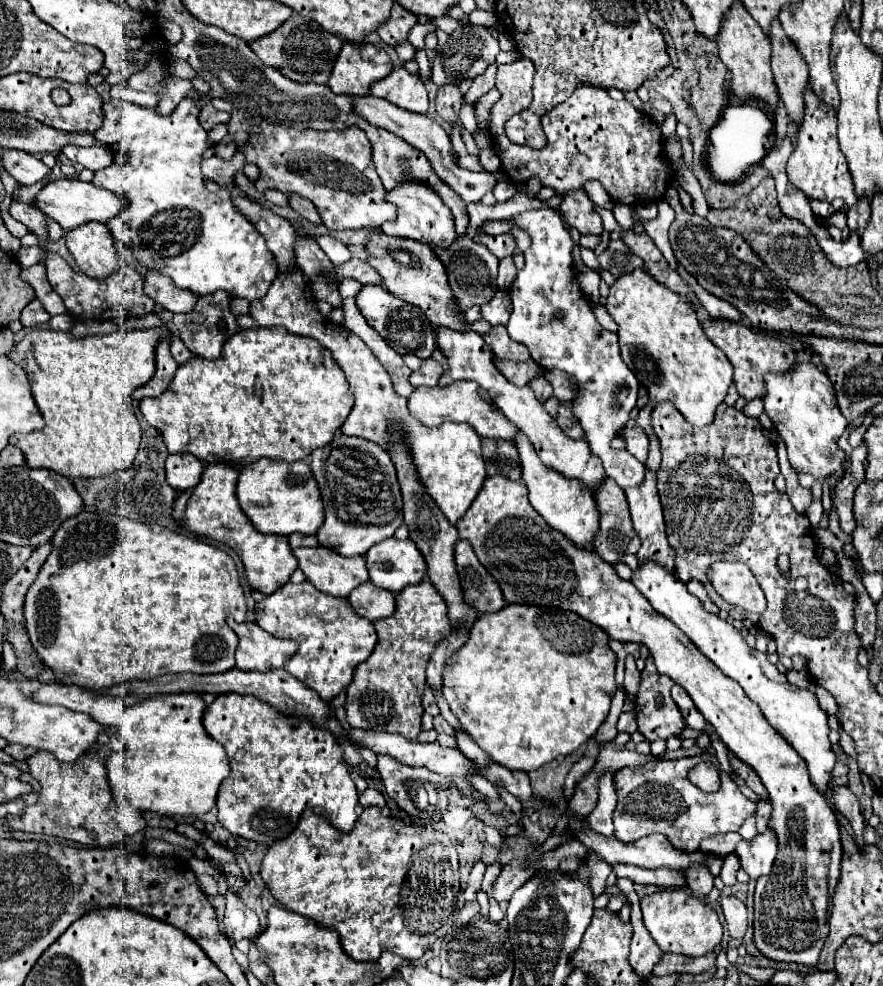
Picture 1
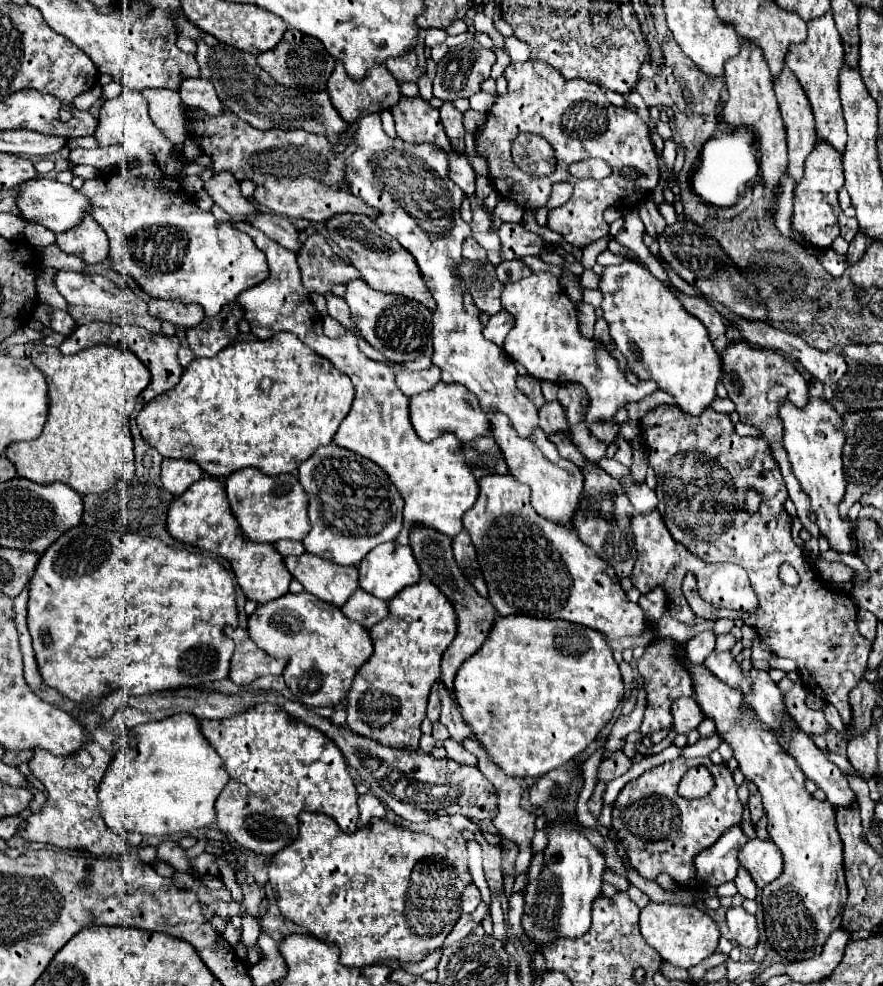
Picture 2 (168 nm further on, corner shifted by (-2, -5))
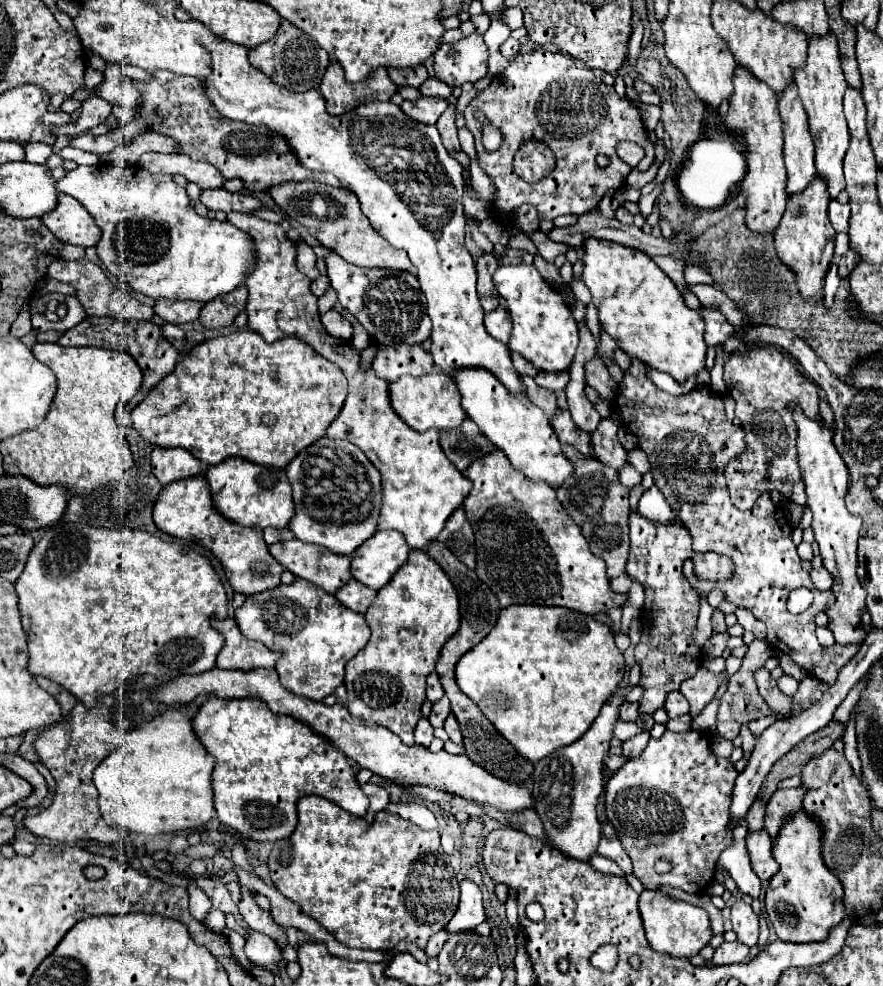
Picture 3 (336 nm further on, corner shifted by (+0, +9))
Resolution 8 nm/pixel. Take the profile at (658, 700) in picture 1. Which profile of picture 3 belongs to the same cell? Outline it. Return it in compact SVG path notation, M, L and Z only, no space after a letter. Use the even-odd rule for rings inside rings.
M633 512L629 516L629 528L631 528L629 536L631 552L627 560L627 574L645 586L645 606L641 612L643 634L641 642L635 646L635 658L641 664L639 686L643 688L643 698L639 700L639 712L653 714L657 708L663 706L665 696L671 690L677 690L681 680L691 678L697 672L699 662L703 662L703 652L701 648L695 648L693 642L693 632L699 612L699 596L681 572L683 562L691 556L699 578L715 582L731 578L733 564L727 556L719 556L713 552L693 556L691 536L679 524L671 524L667 528L659 522L649 522L643 516L637 516L637 512Z

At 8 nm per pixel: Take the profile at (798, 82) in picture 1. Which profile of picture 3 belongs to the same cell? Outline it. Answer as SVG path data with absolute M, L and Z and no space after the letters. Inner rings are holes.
M789 84L779 100L779 114L785 134L783 158L787 166L787 194L795 196L803 192L817 174L813 162L813 140L795 84Z

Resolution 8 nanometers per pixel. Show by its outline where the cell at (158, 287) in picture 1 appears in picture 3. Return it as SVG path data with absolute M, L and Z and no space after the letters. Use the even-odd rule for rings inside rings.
M157 300L153 310L159 318L163 318L169 324L185 324L195 322L201 308L203 304L195 300Z

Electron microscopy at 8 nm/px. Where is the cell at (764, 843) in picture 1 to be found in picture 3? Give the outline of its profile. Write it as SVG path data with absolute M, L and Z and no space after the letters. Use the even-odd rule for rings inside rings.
M765 830L747 834L747 852L751 858L751 866L753 872L761 878L761 882L769 882L771 876L779 870L779 864L771 854L771 846L773 842Z

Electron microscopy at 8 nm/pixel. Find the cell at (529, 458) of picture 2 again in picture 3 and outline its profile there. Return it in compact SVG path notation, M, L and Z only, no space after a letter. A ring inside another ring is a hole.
M463 368L463 372L453 374L453 380L459 388L461 408L467 418L473 420L479 430L499 450L505 452L513 468L523 472L527 478L543 480L553 488L557 488L559 484L563 484L563 480L567 480L567 476L571 476L573 464L563 456L551 422L535 404L531 404L531 400L523 392L511 396L511 392L507 392L507 388L503 388L503 384L499 384L499 380L491 376L491 372L475 368Z

